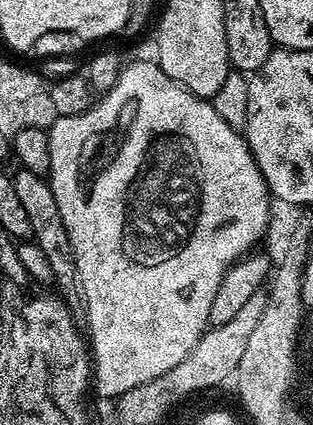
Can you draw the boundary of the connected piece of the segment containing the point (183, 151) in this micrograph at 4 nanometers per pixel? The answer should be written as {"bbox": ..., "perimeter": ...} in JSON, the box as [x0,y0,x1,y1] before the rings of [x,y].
{"bbox":[46,61,270,401],"perimeter":[[[155,61],[121,66],[120,75],[109,91],[103,92],[80,115],[62,115],[56,118],[52,126],[47,128],[47,133],[50,141],[50,169],[46,178],[52,186],[54,201],[58,201],[58,213],[62,213],[62,225],[66,225],[66,233],[74,249],[76,282],[82,296],[82,311],[88,314],[86,339],[90,344],[94,391],[104,399],[115,401],[130,389],[162,377],[166,369],[174,369],[174,365],[178,365],[178,361],[182,361],[182,357],[186,357],[186,353],[190,353],[190,349],[198,345],[209,326],[210,304],[214,301],[214,293],[218,293],[218,285],[222,285],[222,277],[236,260],[244,258],[259,244],[256,242],[263,237],[264,230],[268,227],[270,192],[264,175],[248,148],[247,138],[226,125],[226,121],[222,121],[222,117],[214,113],[209,100],[198,98],[178,85],[178,81],[166,77],[166,73],[162,73],[159,63]]]}

